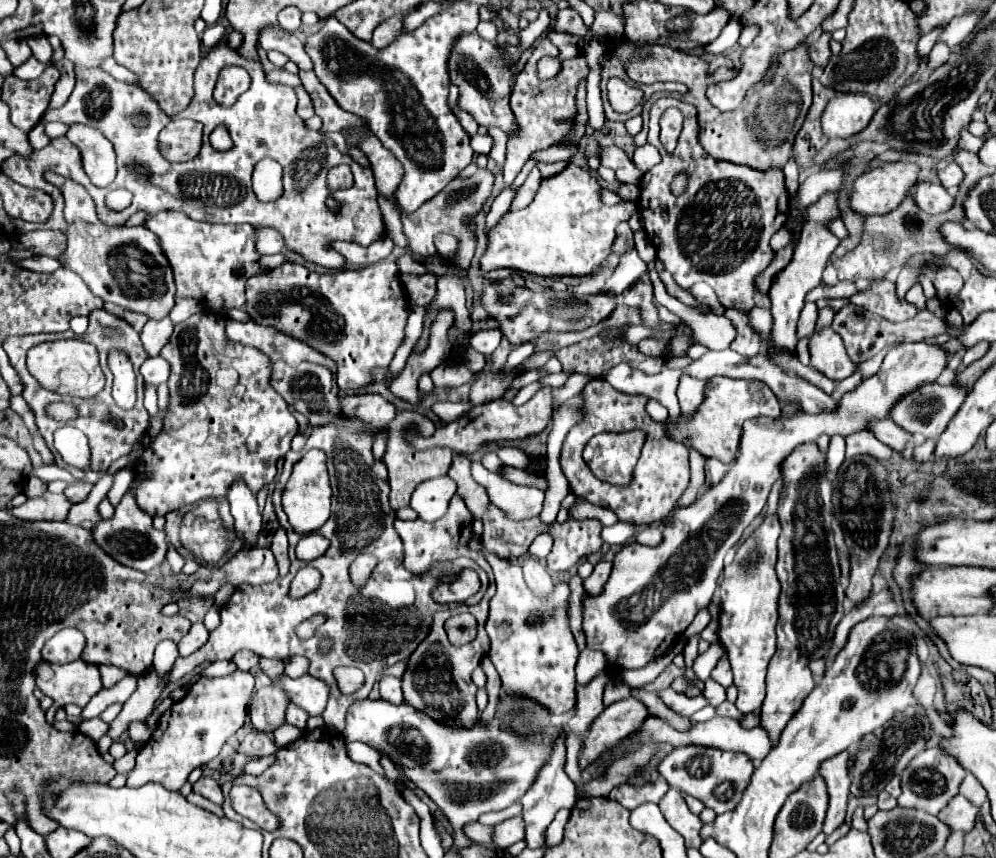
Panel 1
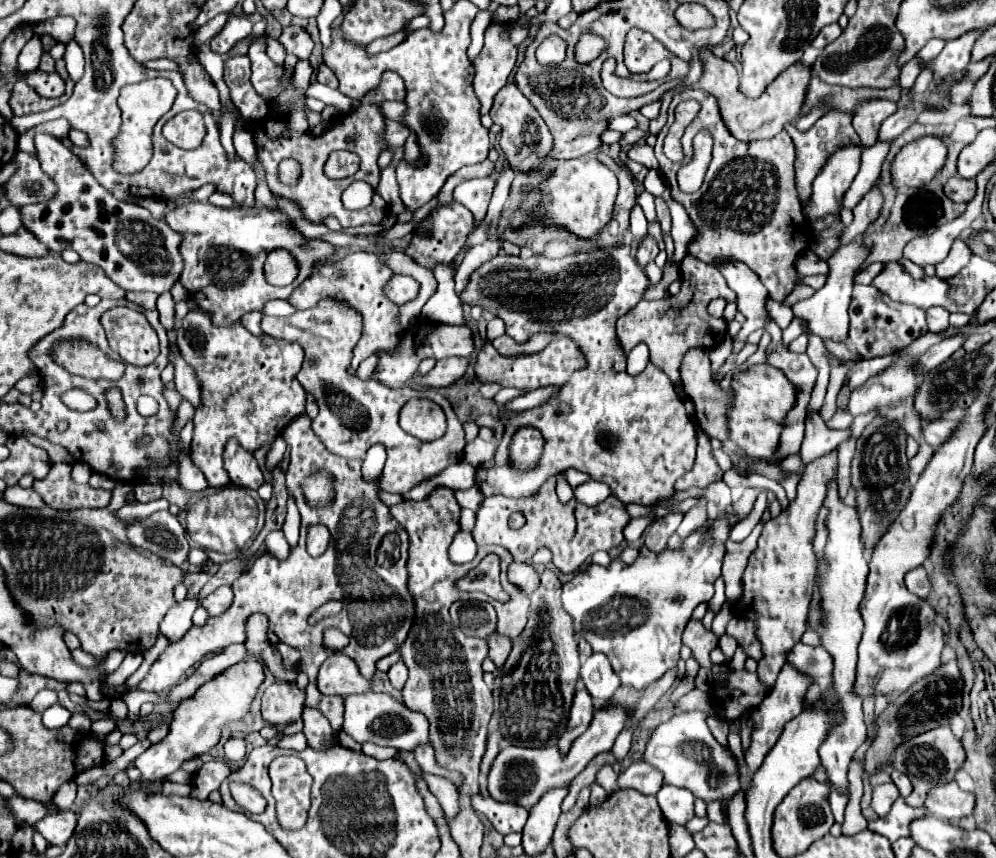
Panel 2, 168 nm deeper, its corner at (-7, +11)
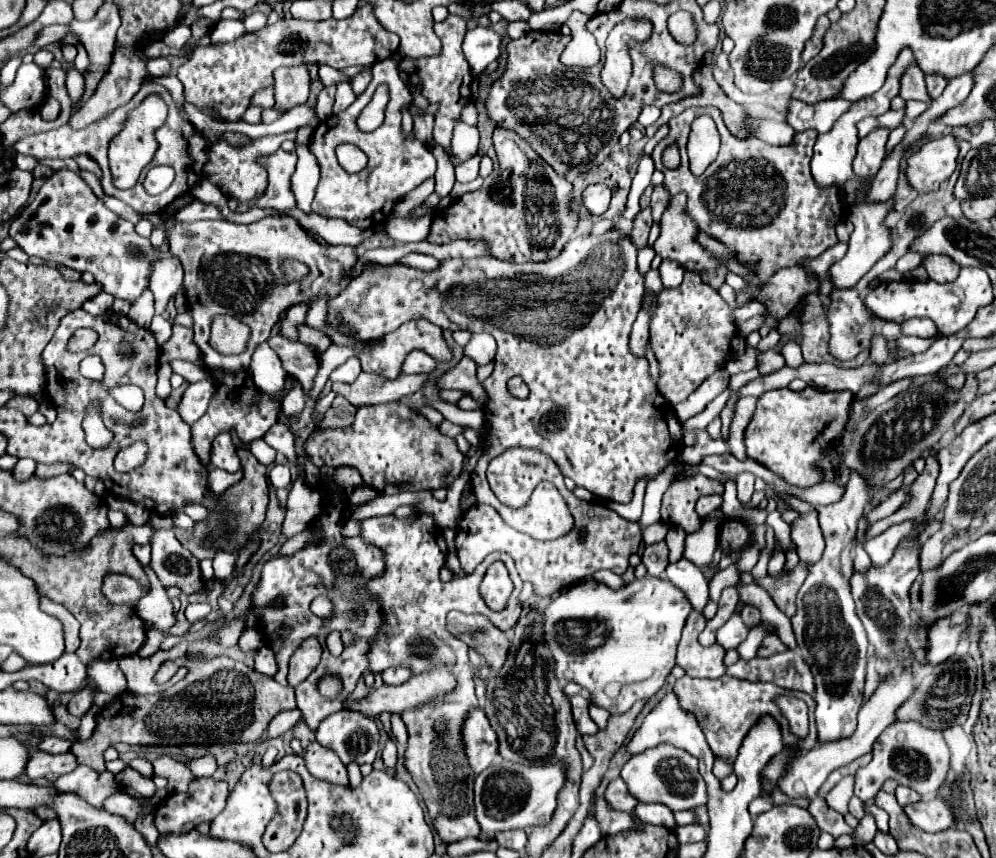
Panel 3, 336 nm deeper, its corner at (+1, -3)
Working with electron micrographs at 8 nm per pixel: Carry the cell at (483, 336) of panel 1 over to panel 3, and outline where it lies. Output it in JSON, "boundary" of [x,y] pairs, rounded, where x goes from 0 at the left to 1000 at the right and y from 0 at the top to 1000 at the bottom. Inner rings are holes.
{"boundary":[[[476,388],[472,400],[466,404],[466,414],[476,418],[480,425],[488,425],[498,414],[498,397],[490,388]]]}

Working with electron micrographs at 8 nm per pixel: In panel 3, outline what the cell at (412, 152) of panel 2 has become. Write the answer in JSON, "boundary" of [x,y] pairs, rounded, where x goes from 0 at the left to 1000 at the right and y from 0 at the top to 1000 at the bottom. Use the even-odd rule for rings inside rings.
{"boundary":[[[426,133],[416,136],[415,142],[416,161],[428,168],[434,164],[434,153],[436,147],[436,135],[434,133]]]}

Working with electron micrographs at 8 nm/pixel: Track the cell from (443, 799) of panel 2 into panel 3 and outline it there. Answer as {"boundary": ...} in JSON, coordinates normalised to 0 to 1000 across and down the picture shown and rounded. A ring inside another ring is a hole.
{"boundary":[[[388,864],[386,875],[384,875],[384,885],[386,885],[386,892],[388,892],[390,896],[396,896],[396,894],[398,894],[400,882],[398,882],[398,866],[396,866],[396,864]]]}

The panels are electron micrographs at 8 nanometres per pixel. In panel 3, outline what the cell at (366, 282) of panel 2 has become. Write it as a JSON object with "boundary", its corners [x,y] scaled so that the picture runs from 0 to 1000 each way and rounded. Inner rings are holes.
{"boundary":[[[352,416],[341,428],[337,428],[331,437],[331,444],[343,444],[343,446],[353,446],[361,437],[361,420],[358,416]]]}

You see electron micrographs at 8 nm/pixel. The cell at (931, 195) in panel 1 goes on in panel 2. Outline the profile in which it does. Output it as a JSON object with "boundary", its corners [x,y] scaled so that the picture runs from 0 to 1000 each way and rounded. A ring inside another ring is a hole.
{"boundary":[[[956,206],[948,216],[948,223],[960,237],[974,237],[978,232],[978,227],[980,227],[980,209]]]}

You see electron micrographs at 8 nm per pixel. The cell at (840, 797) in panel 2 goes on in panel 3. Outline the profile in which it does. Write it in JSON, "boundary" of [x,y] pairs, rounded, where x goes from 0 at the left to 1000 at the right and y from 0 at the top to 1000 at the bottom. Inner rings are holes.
{"boundary":[[[847,906],[831,927],[829,927],[829,936],[841,945],[843,950],[851,948],[851,934],[855,929],[855,917],[857,917],[857,906]]]}

